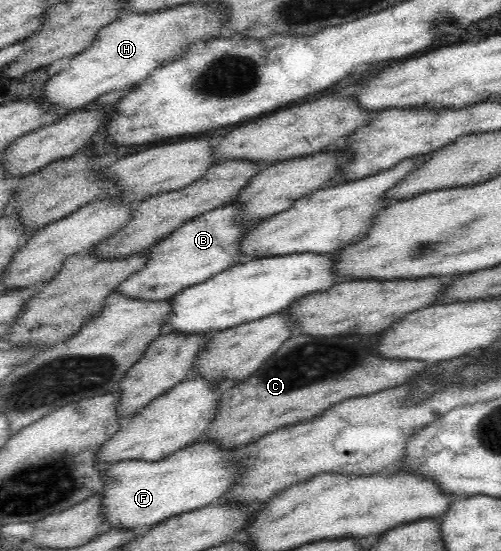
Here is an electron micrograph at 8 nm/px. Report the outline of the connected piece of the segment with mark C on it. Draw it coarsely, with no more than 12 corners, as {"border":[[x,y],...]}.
{"border":[[296,333],[221,394],[235,449],[428,366],[381,333]]}

